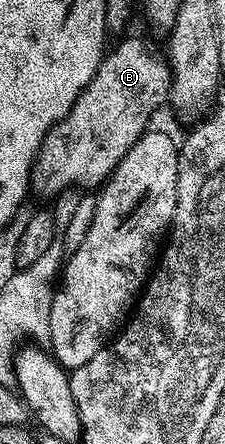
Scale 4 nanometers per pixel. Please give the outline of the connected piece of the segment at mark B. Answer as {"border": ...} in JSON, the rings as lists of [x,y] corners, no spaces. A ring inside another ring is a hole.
{"border":[[[127,38],[115,47],[110,47],[103,63],[97,68],[93,80],[77,96],[73,108],[45,136],[41,148],[31,165],[30,189],[43,198],[54,200],[66,190],[99,188],[110,178],[117,164],[137,144],[137,140],[146,134],[152,125],[151,117],[162,108],[171,97],[171,67],[168,59],[159,54],[143,38]]]}

